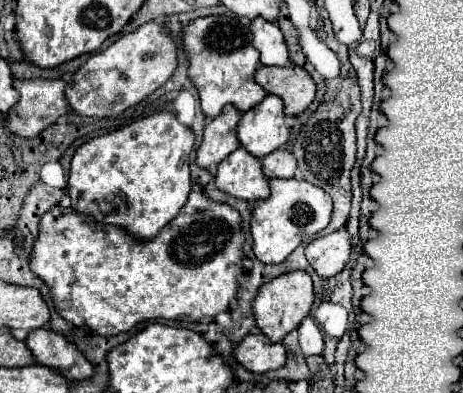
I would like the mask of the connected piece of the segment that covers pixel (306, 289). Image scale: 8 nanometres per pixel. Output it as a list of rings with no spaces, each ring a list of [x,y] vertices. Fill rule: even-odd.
[[[291,271],[285,275],[275,277],[273,281],[259,287],[255,299],[253,299],[253,315],[257,321],[257,327],[263,335],[269,337],[271,343],[279,343],[289,331],[297,329],[303,317],[309,315],[309,309],[313,305],[313,283],[311,277],[305,271]]]

